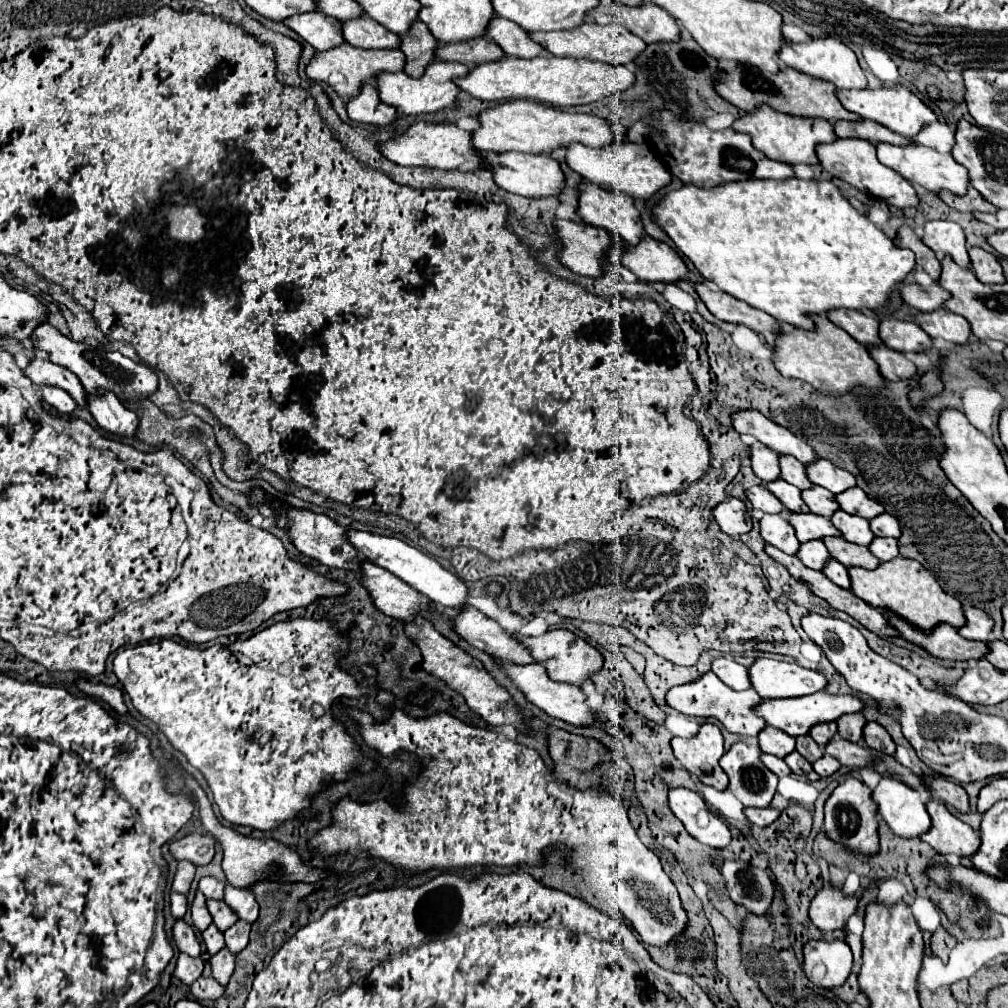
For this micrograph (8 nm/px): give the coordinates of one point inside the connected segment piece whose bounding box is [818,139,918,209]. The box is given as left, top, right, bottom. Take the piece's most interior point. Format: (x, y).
(854, 161)

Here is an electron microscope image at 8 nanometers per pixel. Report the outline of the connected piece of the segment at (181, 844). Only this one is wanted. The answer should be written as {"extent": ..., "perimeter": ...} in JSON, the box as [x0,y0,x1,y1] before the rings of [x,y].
{"extent":[170,833,216,865],"perimeter":[[[190,833],[180,841],[170,843],[170,853],[176,861],[190,861],[196,865],[206,865],[214,857],[216,839],[208,833]]]}

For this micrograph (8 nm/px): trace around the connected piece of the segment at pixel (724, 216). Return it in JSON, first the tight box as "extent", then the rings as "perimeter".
{"extent":[654,177,916,331],"perimeter":[[[794,177],[786,183],[752,179],[726,183],[716,189],[684,185],[656,205],[654,219],[708,281],[750,307],[806,331],[816,329],[812,315],[826,315],[830,309],[872,311],[884,307],[890,301],[890,289],[916,269],[914,253],[896,247],[890,237],[868,221],[866,215],[860,215],[828,181],[802,181]]]}

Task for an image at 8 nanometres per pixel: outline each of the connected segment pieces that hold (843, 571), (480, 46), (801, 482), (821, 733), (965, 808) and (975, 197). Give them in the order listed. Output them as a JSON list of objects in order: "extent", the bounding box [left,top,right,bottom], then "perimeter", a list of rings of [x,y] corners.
[{"extent":[822,559,850,589],"perimeter":[[[828,559],[822,567],[822,573],[832,581],[836,583],[838,587],[844,587],[844,589],[850,589],[850,577],[848,577],[848,569],[838,563],[836,559]]]},{"extent":[436,37,504,69],"perimeter":[[[482,37],[474,39],[474,43],[450,43],[450,45],[440,45],[440,51],[436,53],[440,61],[456,61],[456,63],[466,63],[470,69],[480,65],[480,63],[492,63],[498,59],[504,59],[502,47],[498,47],[496,41]]]},{"extent":[778,455,812,489],"perimeter":[[[778,455],[778,463],[780,463],[780,477],[784,481],[796,485],[798,489],[806,489],[806,487],[812,485],[806,477],[804,465],[798,459],[794,459],[790,455]]]},{"extent":[808,721,836,747],"perimeter":[[[826,721],[826,723],[812,725],[808,735],[822,747],[822,745],[826,745],[834,737],[834,733],[836,733],[836,721]]]},{"extent":[930,779,970,813],"perimeter":[[[936,779],[936,781],[930,781],[930,791],[932,791],[934,799],[950,803],[952,807],[956,807],[962,813],[970,811],[970,799],[962,785],[946,781],[946,779]]]},{"extent":[940,187,998,213],"perimeter":[[[970,187],[970,191],[962,197],[958,195],[940,195],[944,199],[944,203],[956,211],[962,213],[974,213],[974,211],[982,211],[982,213],[998,213],[998,207],[994,207],[992,203],[988,203],[986,199],[982,199],[982,195],[978,195],[978,191],[974,187]]]}]

